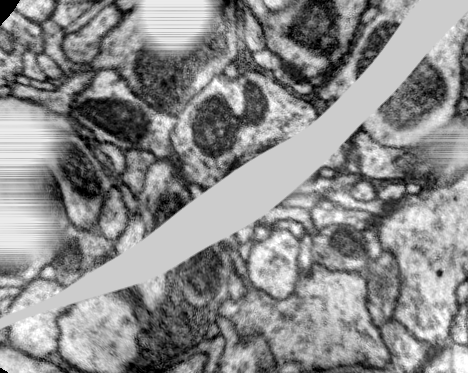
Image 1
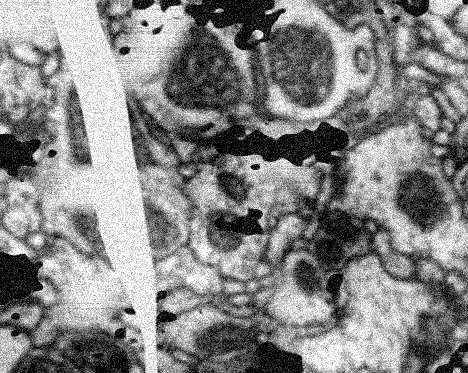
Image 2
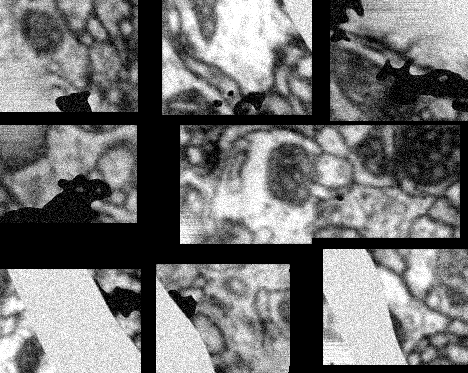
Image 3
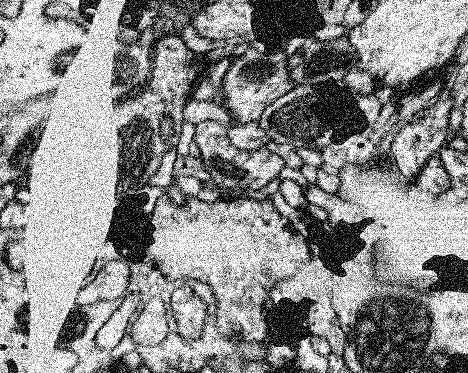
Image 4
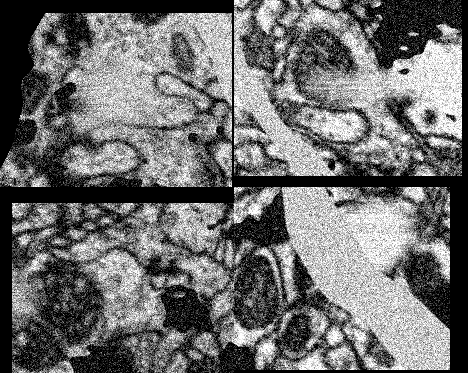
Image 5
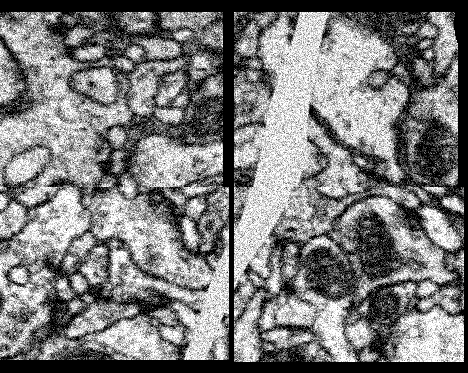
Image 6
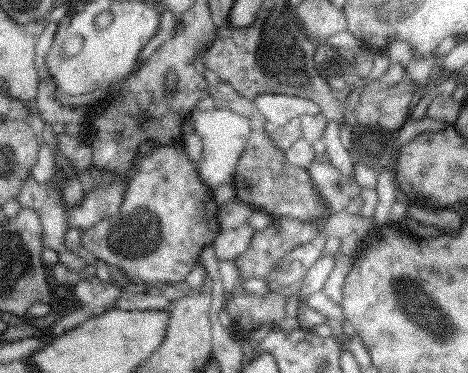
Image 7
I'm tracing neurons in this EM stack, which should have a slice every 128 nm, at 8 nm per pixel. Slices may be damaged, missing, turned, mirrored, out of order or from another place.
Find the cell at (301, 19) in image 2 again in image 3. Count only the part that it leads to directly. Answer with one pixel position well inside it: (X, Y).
(281, 193)

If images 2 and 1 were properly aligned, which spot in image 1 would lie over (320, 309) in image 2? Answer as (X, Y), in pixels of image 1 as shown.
(277, 293)

